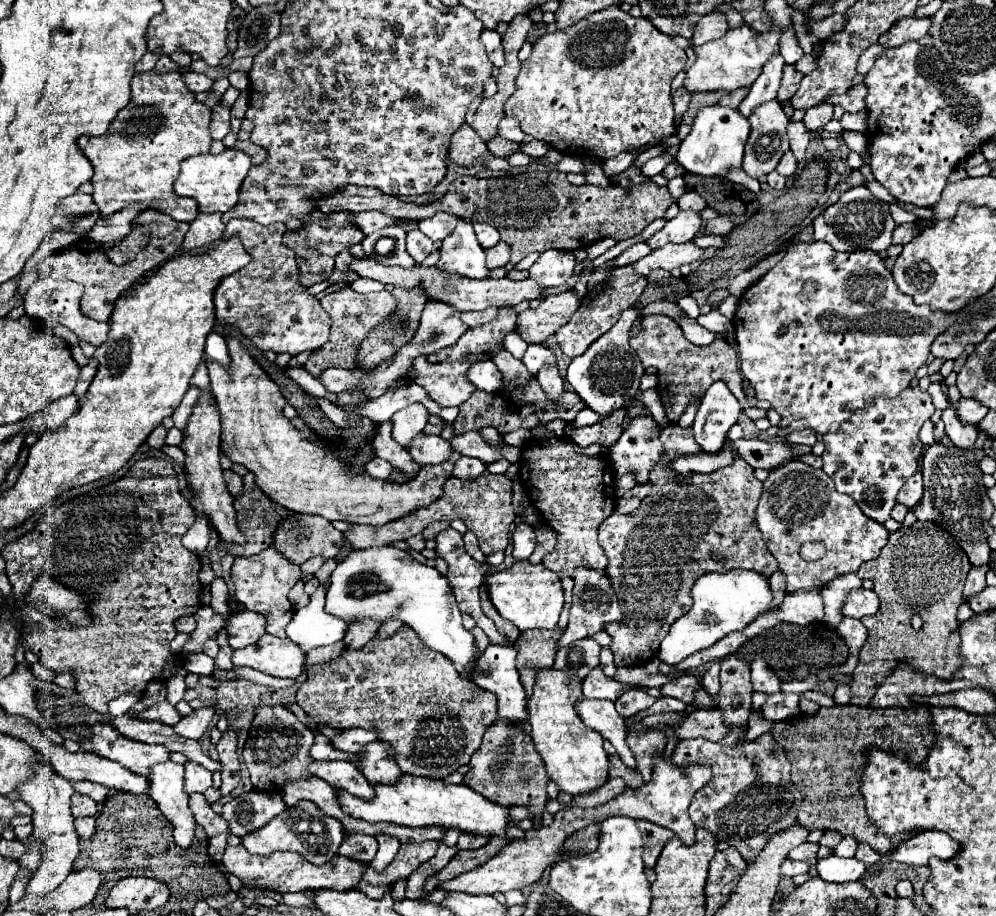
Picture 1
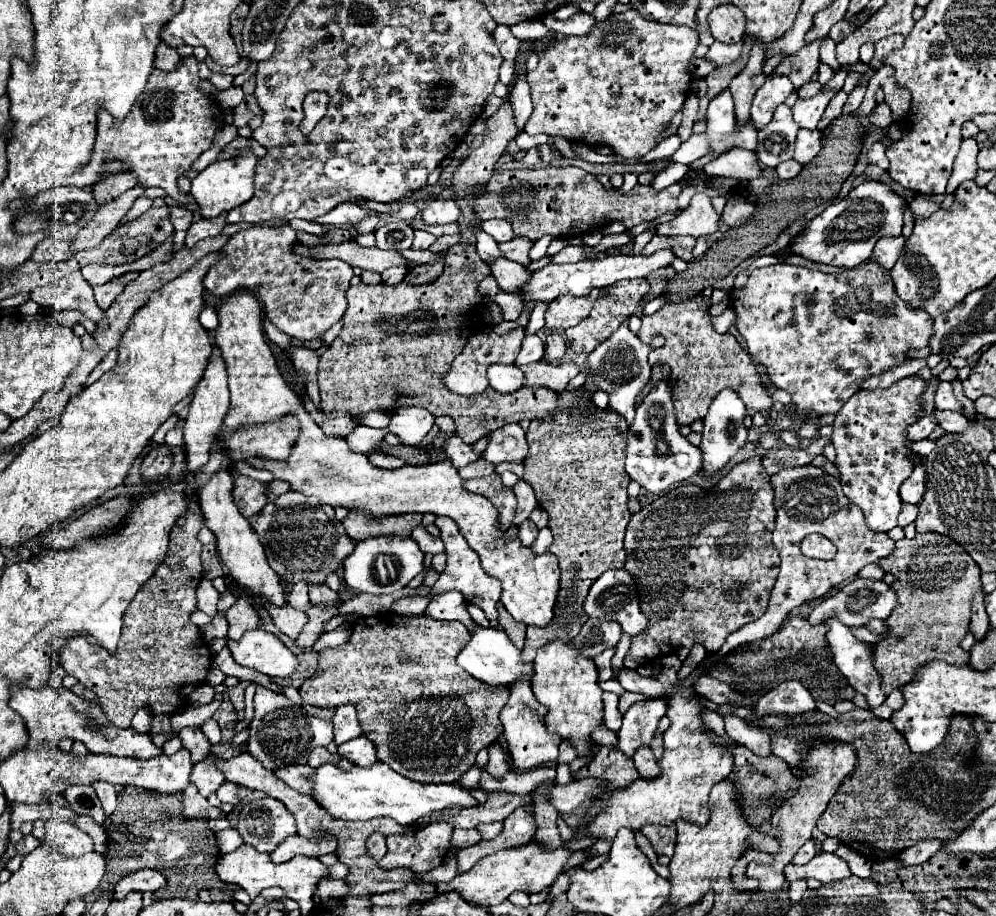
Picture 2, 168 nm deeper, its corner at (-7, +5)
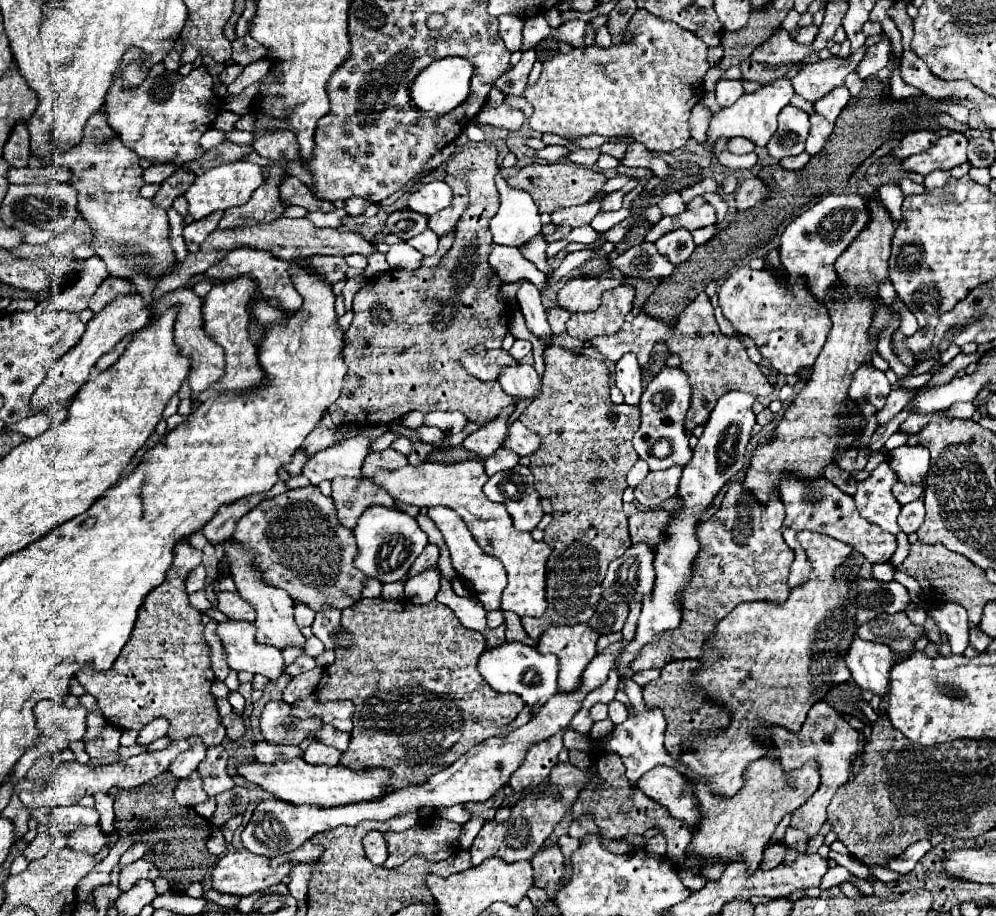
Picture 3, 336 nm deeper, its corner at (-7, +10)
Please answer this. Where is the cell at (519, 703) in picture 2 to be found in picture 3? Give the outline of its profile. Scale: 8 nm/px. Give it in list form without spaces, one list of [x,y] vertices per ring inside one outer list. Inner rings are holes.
[[[563,732],[555,734],[547,742],[535,744],[529,748],[525,762],[513,772],[509,786],[513,788],[515,794],[529,792],[543,784],[549,778],[551,768],[557,764],[557,754],[563,750]]]

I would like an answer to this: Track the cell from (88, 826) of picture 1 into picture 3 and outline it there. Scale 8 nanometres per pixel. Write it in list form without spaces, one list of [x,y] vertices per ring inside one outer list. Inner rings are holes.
[[[79,804],[71,808],[39,808],[31,812],[39,822],[49,824],[51,828],[57,828],[63,834],[75,832],[83,826],[97,826],[99,814],[95,808],[83,808]]]

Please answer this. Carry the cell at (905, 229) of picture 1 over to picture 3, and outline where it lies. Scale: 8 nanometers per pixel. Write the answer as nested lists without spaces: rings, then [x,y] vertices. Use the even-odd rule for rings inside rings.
[[[937,170],[937,172],[931,172],[925,176],[925,188],[943,188],[945,182],[949,180],[951,172],[945,172],[945,170]]]

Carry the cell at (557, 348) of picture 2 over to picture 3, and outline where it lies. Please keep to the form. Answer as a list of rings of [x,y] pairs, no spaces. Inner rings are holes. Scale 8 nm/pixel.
[[[561,306],[549,308],[549,322],[551,322],[551,328],[553,328],[553,334],[555,334],[555,336],[565,334],[565,322],[567,322],[569,316],[571,316],[571,312],[563,310]]]

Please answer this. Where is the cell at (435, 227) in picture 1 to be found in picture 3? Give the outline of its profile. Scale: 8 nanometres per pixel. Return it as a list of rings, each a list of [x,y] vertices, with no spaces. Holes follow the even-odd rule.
[[[435,180],[435,182],[423,184],[417,192],[413,192],[407,198],[407,208],[431,216],[431,214],[447,208],[451,204],[451,198],[453,198],[451,188],[445,182]]]

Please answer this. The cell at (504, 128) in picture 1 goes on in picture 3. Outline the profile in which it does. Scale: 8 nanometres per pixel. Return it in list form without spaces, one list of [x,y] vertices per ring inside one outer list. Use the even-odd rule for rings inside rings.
[[[529,48],[529,50],[523,50],[523,56],[519,60],[519,64],[515,64],[513,68],[509,68],[497,82],[495,86],[507,94],[507,96],[521,96],[527,88],[527,76],[531,72],[535,64],[535,50]]]

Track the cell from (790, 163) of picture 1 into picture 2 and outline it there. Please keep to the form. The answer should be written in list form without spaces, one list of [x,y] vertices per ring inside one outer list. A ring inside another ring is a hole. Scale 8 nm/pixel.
[[[801,129],[795,141],[795,155],[793,159],[799,161],[801,165],[809,163],[821,149],[821,131],[807,131]]]

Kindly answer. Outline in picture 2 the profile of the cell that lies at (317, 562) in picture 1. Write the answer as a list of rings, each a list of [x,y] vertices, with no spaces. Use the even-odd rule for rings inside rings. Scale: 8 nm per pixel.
[[[299,581],[299,583],[293,585],[293,591],[289,595],[289,601],[291,601],[291,605],[295,605],[295,607],[299,607],[303,611],[311,605],[309,603],[309,597],[307,597],[307,583],[305,581]]]

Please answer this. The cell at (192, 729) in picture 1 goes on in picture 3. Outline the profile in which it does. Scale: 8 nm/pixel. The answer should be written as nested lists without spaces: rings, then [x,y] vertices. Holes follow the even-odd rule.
[[[189,738],[187,742],[189,742],[189,750],[179,754],[167,768],[167,772],[177,780],[187,778],[197,768],[197,764],[205,758],[207,752],[207,748],[203,746],[203,742],[199,742],[199,738]]]

